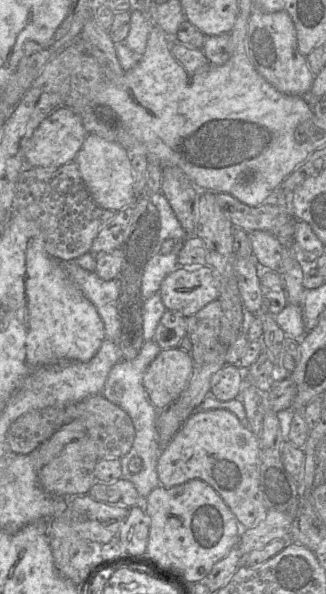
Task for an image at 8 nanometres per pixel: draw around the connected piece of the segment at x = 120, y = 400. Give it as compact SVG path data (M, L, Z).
M154 339L145 342L134 359L120 360L112 367L102 390L104 397L123 409L133 422L135 439L130 451L120 458L120 462L122 478L135 486L141 500L145 500L153 489L160 486L157 473L157 463L163 447L160 445L157 431L157 418L160 410L156 409L150 402L142 385L142 379L146 369L161 350Z

